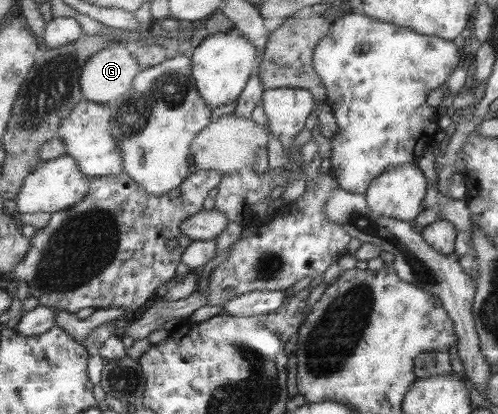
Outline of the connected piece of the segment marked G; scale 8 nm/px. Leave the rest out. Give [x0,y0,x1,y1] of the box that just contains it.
[80,46,139,104]

